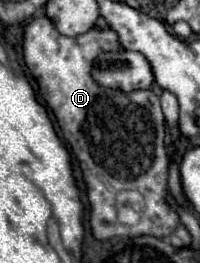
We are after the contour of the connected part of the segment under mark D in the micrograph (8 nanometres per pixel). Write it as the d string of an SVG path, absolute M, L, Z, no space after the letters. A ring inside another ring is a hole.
M48 17L32 19L24 29L24 61L38 81L46 103L52 107L64 139L72 145L78 157L92 205L90 225L94 237L166 237L176 229L180 219L178 213L164 201L168 153L164 141L166 123L160 109L160 99L150 89L124 93L120 89L102 87L92 79L92 65L102 51L124 51L112 29L98 29L100 27L92 27L88 33L78 37L66 37L58 33ZM122 189L138 191L146 201L142 219L132 227L108 223L108 203L114 203L116 193Z

